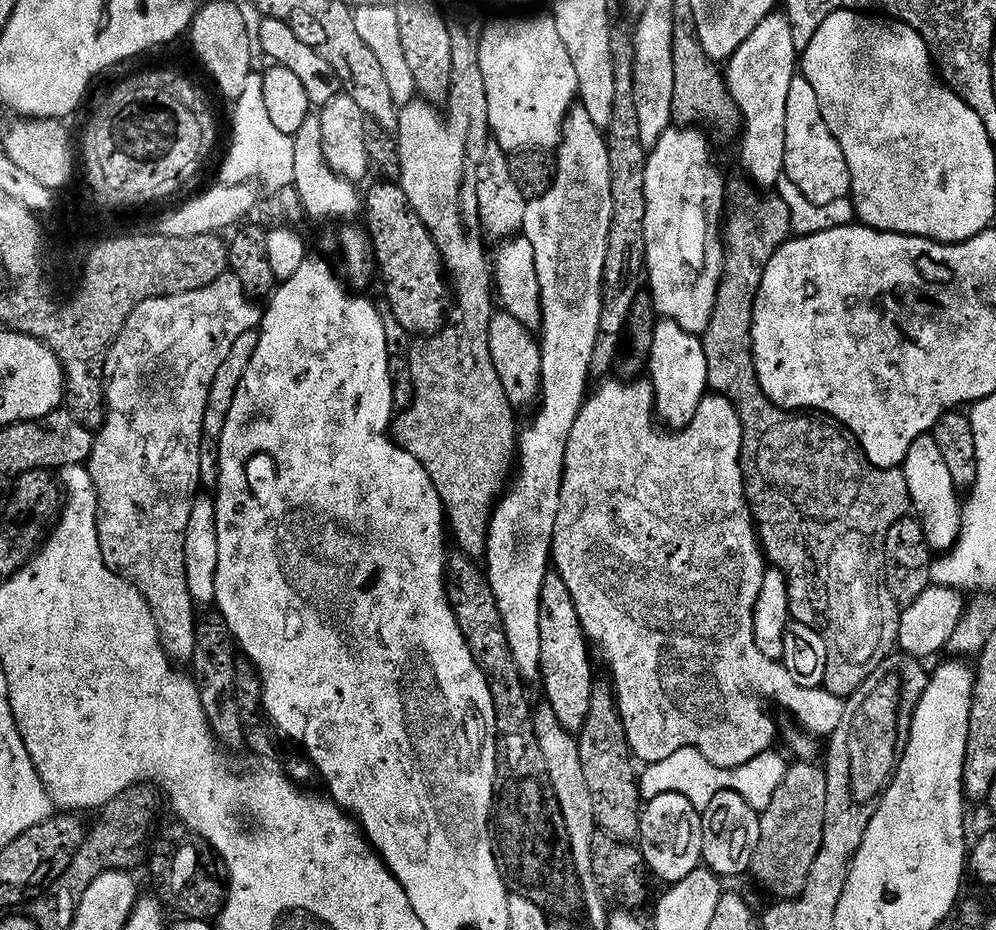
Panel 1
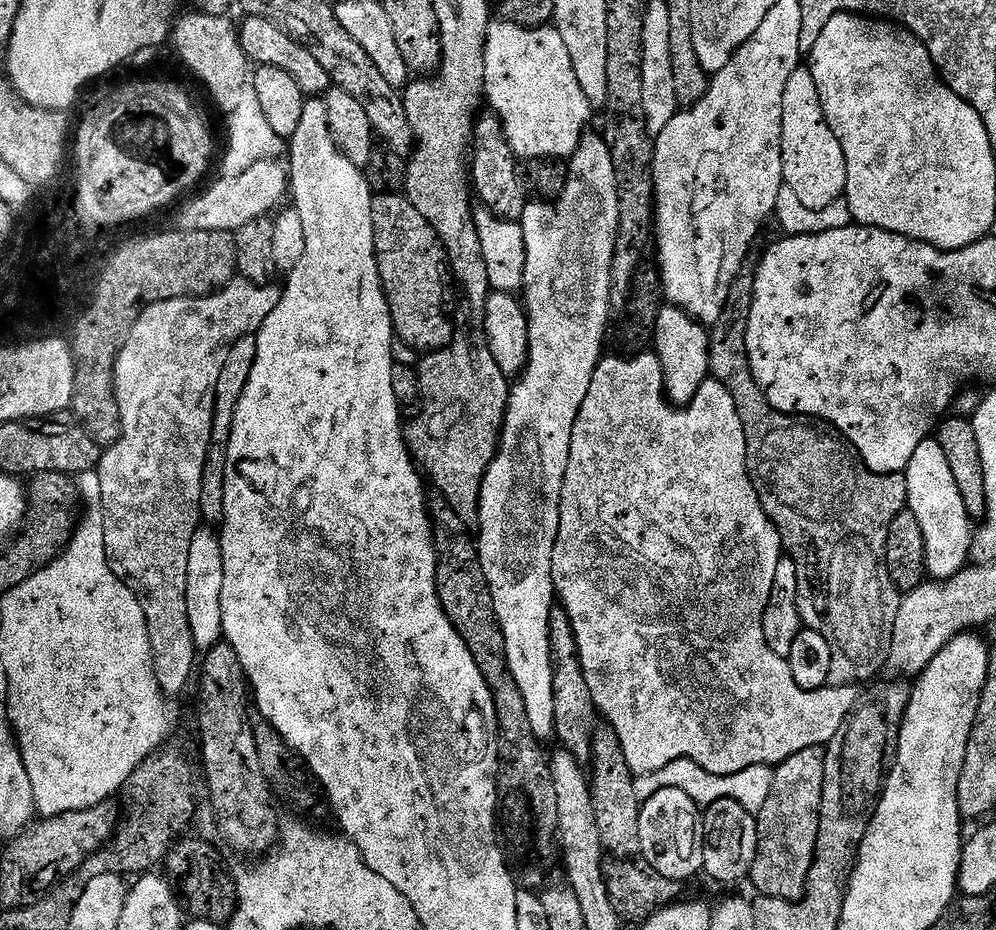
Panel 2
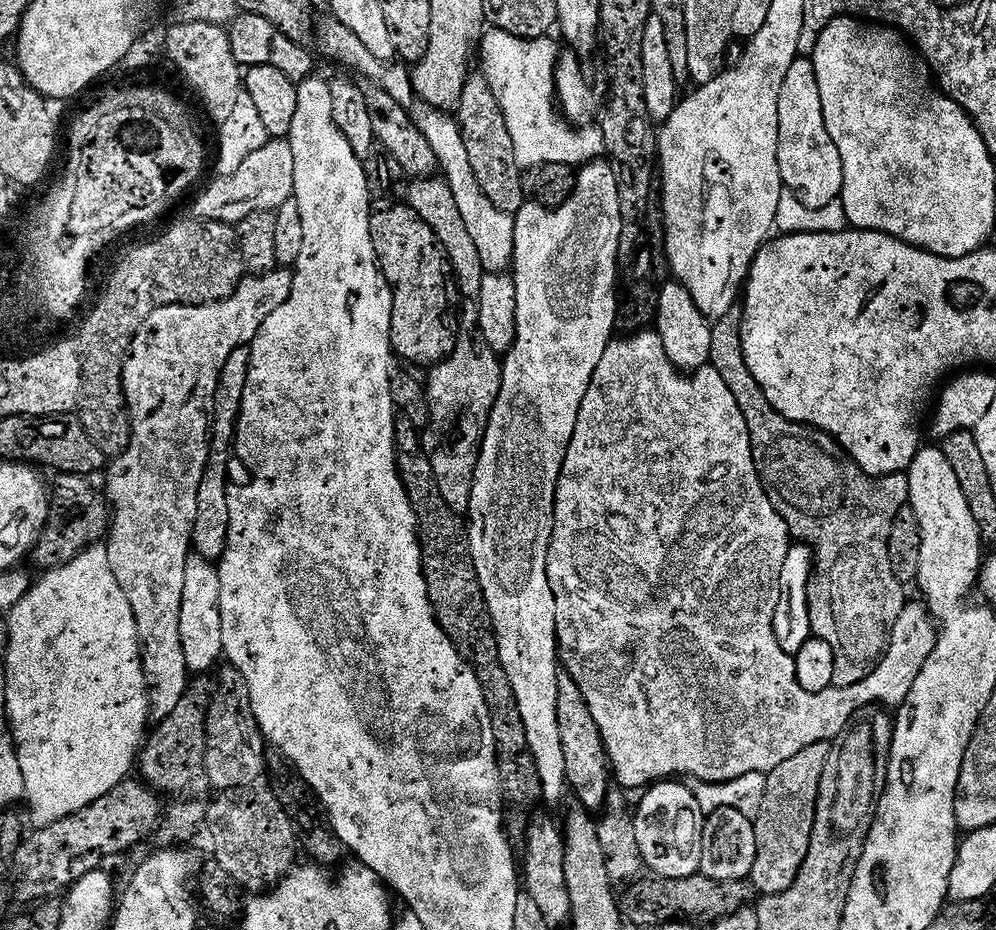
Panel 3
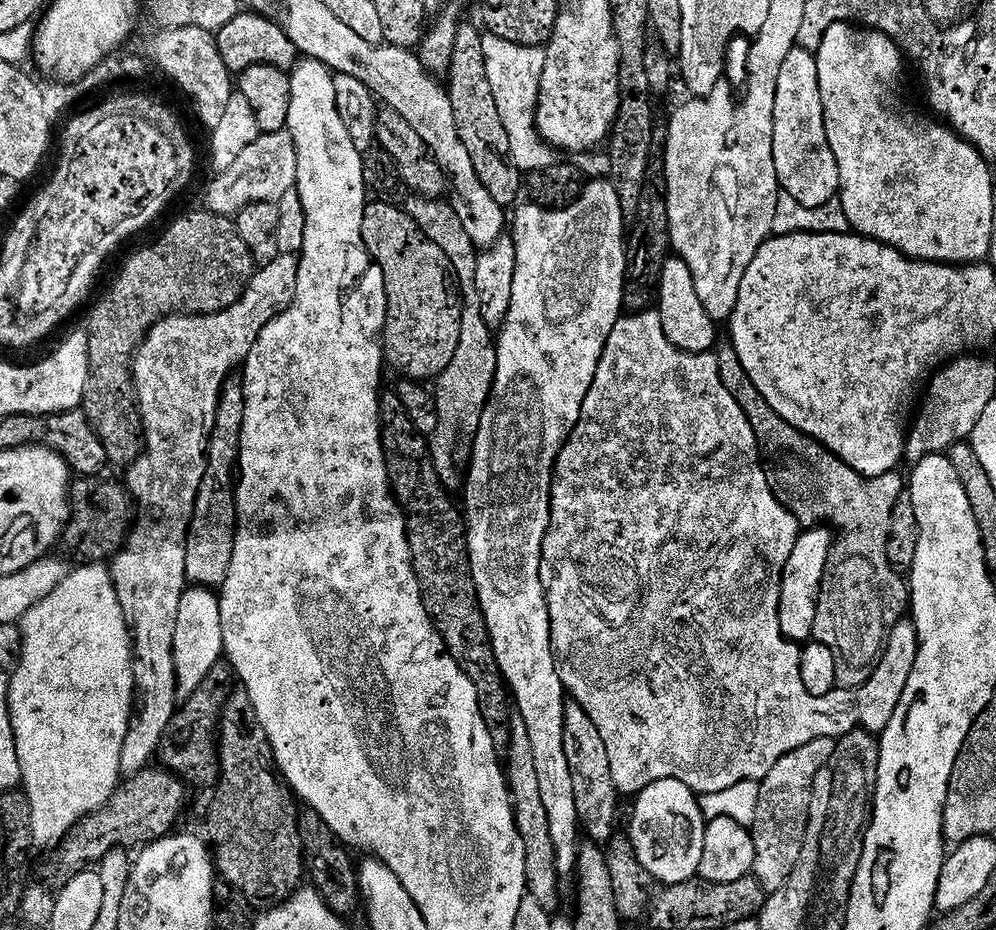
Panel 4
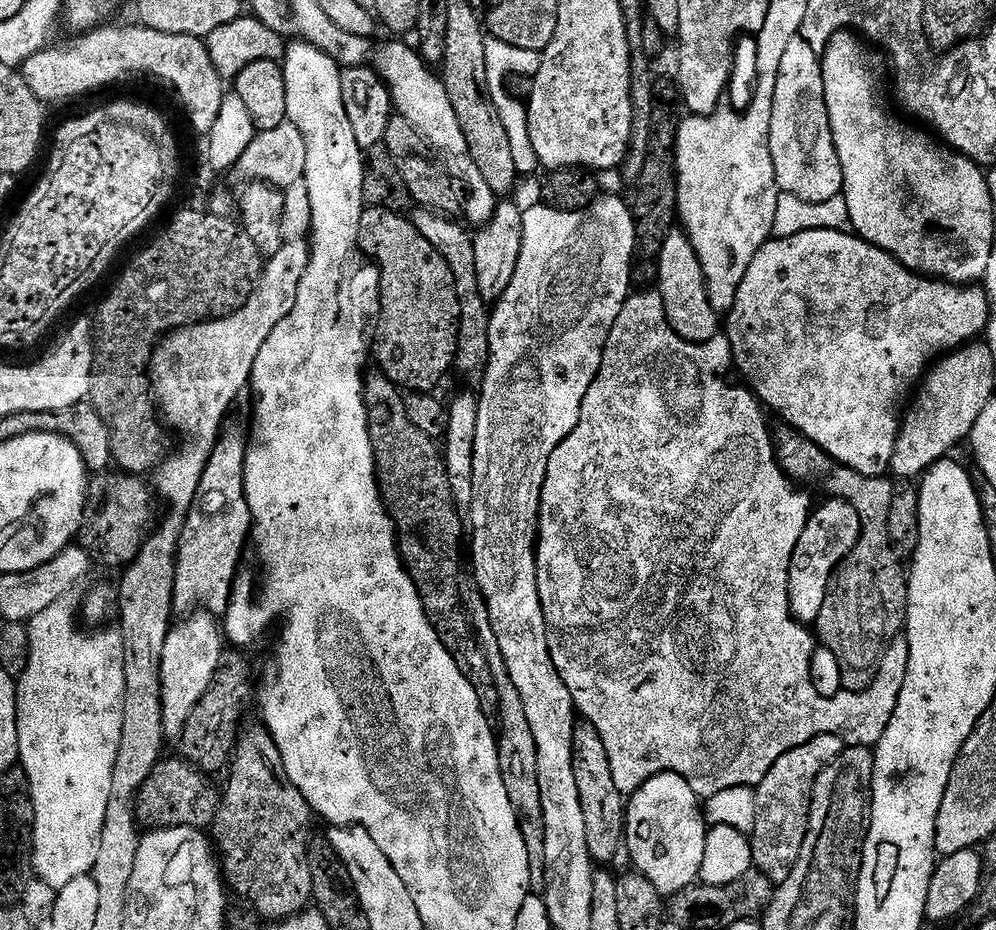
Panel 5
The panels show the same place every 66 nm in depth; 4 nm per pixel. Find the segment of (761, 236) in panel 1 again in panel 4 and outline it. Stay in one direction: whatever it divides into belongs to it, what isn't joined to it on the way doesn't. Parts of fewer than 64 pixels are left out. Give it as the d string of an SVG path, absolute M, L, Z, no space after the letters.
M731 346L719 349L720 373L728 393L742 406L750 426L760 443L760 455L766 465L766 471L772 481L772 492L792 512L797 522L805 529L817 526L831 526L838 535L828 555L825 574L821 582L821 592L817 598L817 614L814 619L812 640L823 642L831 648L836 667L836 682L841 689L851 690L865 684L874 674L880 653L888 639L888 633L899 620L905 619L910 608L910 588L901 573L888 557L888 539L890 526L894 518L894 506L898 506L900 497L905 495L906 480L899 471L887 472L881 476L863 476L858 474L846 462L842 462L829 448L825 448L814 438L800 432L790 422L786 422L758 394L758 386L750 382L746 370L738 360L738 354Z

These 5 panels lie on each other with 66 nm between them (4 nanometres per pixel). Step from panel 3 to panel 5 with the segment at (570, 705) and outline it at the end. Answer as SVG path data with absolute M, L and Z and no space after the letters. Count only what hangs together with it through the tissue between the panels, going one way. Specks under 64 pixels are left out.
M587 722L577 723L572 743L574 758L574 782L578 782L578 802L582 802L582 818L586 821L586 850L590 850L593 861L600 866L608 863L622 852L626 840L626 796L614 786L614 774L610 774L610 758L606 758L606 746L602 746L602 738L598 738L598 730Z

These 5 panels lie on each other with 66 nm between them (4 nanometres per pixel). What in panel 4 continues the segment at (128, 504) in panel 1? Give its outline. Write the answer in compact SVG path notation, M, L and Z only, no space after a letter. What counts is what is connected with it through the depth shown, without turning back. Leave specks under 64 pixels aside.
M280 255L278 258L274 258L274 262L263 265L263 267L252 275L252 280L242 294L242 298L238 302L234 302L234 306L230 306L221 312L206 314L205 316L185 316L183 314L177 314L174 316L166 316L163 320L159 320L149 330L147 338L142 341L140 348L136 352L136 357L132 360L132 381L136 387L136 404L140 407L140 424L144 428L144 451L126 469L126 475L128 475L126 487L134 505L134 523L129 531L128 539L124 541L124 547L110 561L114 590L118 590L118 602L122 602L122 610L126 614L128 630L132 634L132 654L134 657L132 661L132 676L136 680L136 695L134 697L132 721L126 730L126 738L122 742L122 762L120 763L120 770L125 777L137 776L143 768L149 767L157 759L162 738L170 726L170 722L174 718L178 707L176 671L174 670L174 630L178 626L178 606L182 602L182 594L190 584L188 575L186 574L186 542L188 541L188 531L190 530L190 522L194 514L194 506L198 502L198 490L202 486L202 478L206 474L206 466L208 465L208 437L216 421L216 415L218 414L220 392L224 389L224 383L235 373L232 371L235 368L237 371L243 365L245 358L248 357L250 350L254 346L254 342L258 342L258 334L262 334L262 330L268 323L278 313L285 312L294 302L294 294L297 290L297 257Z

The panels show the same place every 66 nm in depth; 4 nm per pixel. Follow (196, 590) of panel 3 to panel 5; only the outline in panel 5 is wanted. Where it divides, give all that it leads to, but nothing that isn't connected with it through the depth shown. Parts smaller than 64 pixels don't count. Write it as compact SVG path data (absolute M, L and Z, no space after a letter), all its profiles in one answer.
M197 610L185 615L168 632L166 650L162 654L162 722L164 735L179 738L194 706L206 694L214 674L218 670L220 656L226 650L226 640L222 635L217 617L210 612Z

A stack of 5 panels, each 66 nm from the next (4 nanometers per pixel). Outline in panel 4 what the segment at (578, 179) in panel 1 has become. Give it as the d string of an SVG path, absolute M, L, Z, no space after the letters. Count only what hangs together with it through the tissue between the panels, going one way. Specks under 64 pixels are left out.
M589 179L583 194L568 208L553 210L539 208L531 202L525 204L525 208L515 209L516 233L512 232L510 236L517 250L513 298L508 317L497 335L498 370L476 442L472 445L472 458L466 472L468 481L462 489L462 508L466 513L472 577L492 639L492 649L508 684L515 711L522 722L526 722L530 746L534 746L538 790L542 790L542 806L546 806L546 818L550 818L556 869L560 877L572 878L576 875L582 829L574 806L574 781L570 778L570 765L566 763L566 693L552 653L550 614L540 577L542 542L552 517L552 476L556 472L556 459L582 414L582 402L586 402L586 394L594 382L606 338L610 338L610 330L614 330L624 312L628 249L622 202L611 179Z

